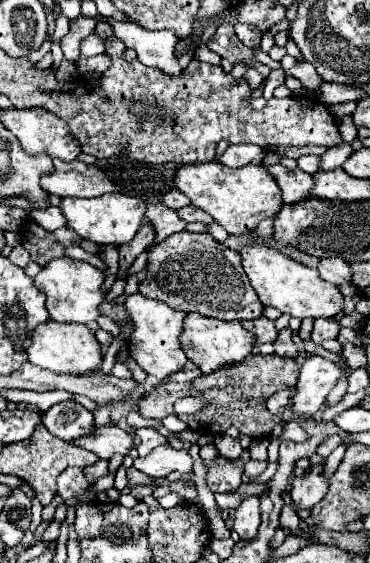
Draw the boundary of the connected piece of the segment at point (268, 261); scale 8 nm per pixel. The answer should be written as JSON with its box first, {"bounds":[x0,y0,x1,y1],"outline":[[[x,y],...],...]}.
{"bounds":[240,245,342,319],"outline":[[[268,245],[242,247],[240,255],[242,255],[242,267],[252,287],[256,289],[262,305],[276,307],[282,313],[288,313],[290,317],[298,317],[298,319],[334,317],[336,313],[342,311],[342,293],[338,291],[336,285],[320,279],[316,269],[310,269]]]}

